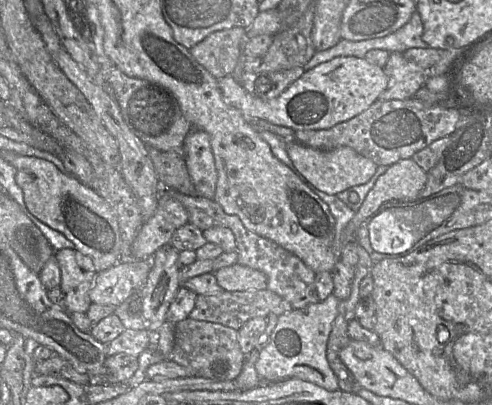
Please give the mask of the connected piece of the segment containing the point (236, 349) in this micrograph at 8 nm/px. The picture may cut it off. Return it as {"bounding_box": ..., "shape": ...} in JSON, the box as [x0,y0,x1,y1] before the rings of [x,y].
{"bounding_box":[166,318,245,381],"shape":[[[187,318],[174,325],[174,347],[166,360],[195,370],[195,376],[233,381],[242,371],[245,354],[238,343],[238,331],[218,323]]]}

